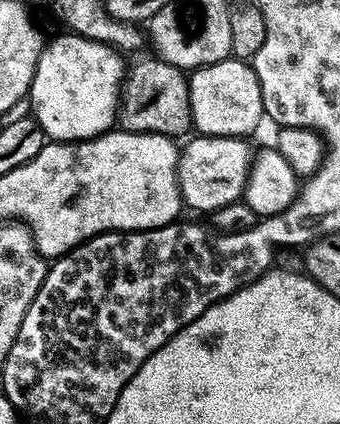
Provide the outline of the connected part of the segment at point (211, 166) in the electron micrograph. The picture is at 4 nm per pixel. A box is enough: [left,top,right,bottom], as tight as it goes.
[178,136,252,214]

